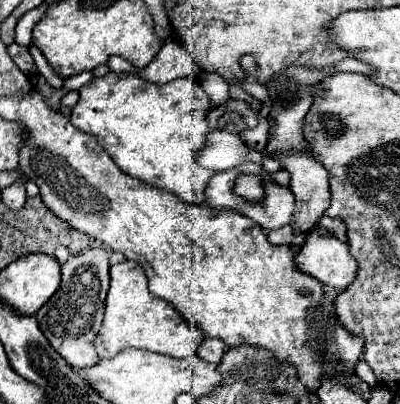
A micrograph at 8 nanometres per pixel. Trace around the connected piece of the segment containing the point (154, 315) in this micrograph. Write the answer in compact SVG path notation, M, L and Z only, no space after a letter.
M121 261L111 267L111 287L105 299L105 317L95 339L95 351L101 359L115 357L127 347L141 347L161 355L185 359L197 351L201 341L201 331L193 329L167 301L149 293L147 275L139 263Z

